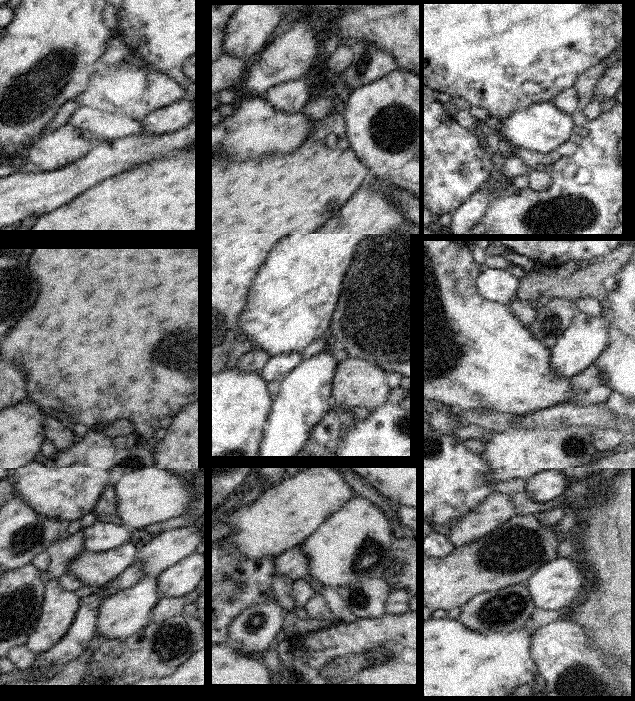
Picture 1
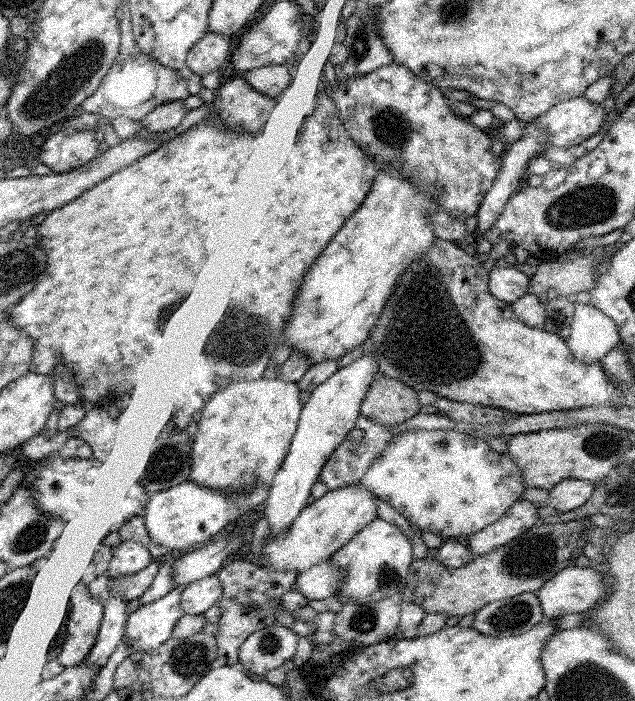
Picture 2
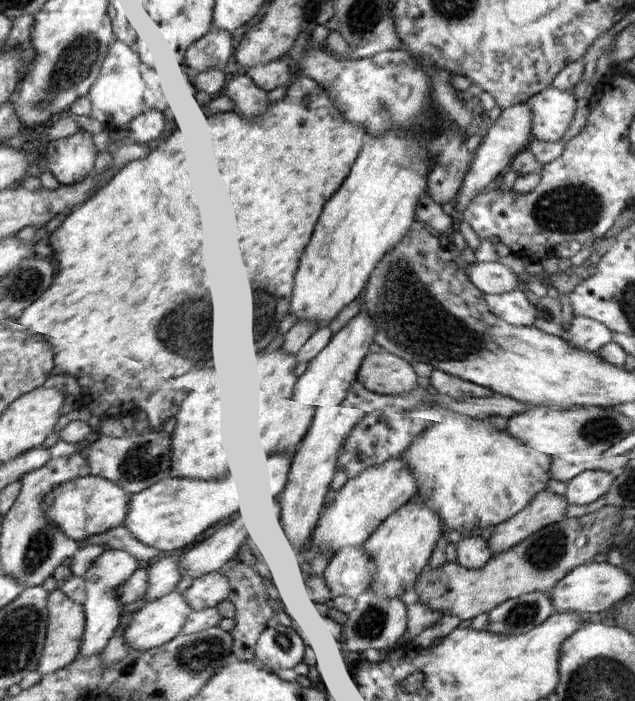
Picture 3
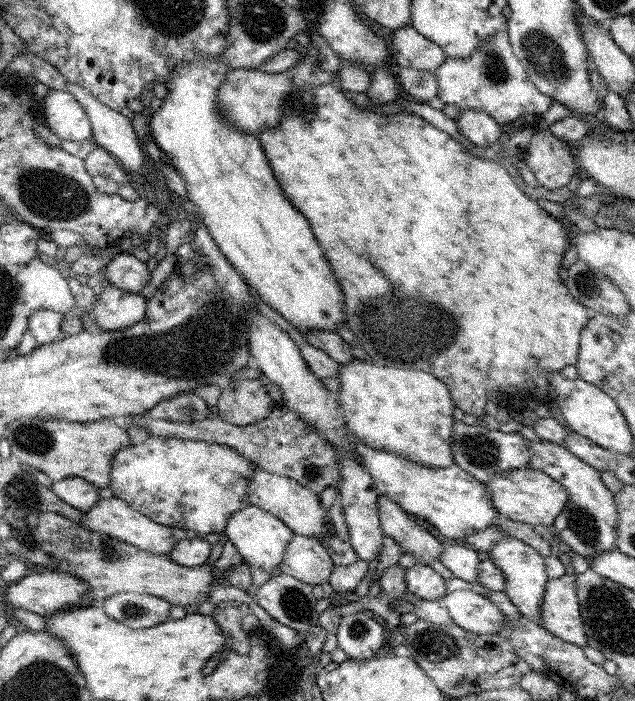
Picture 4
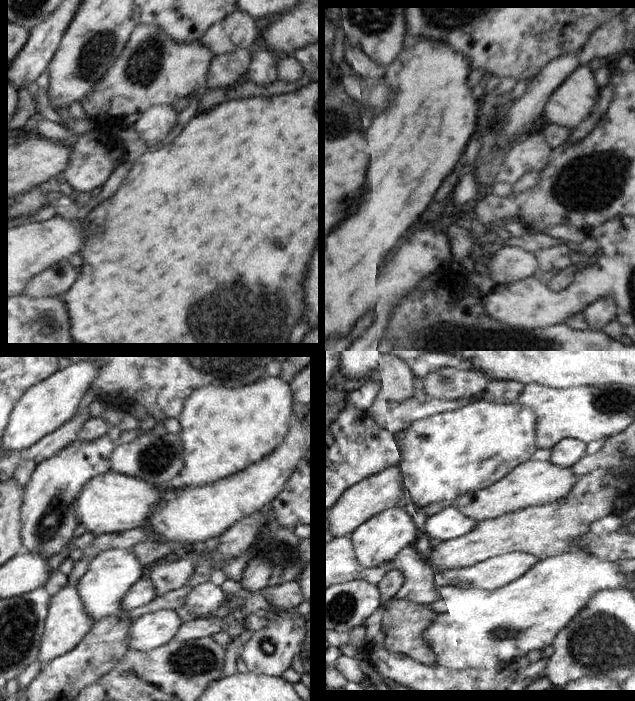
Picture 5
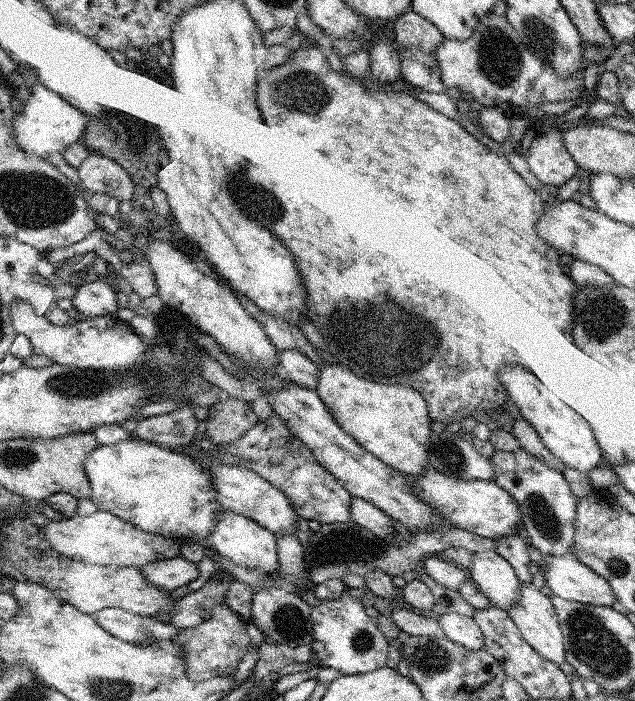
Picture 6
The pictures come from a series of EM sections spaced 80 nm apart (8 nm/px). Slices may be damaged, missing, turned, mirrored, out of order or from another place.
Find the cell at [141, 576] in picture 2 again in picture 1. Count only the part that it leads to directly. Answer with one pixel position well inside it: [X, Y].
[95, 569]

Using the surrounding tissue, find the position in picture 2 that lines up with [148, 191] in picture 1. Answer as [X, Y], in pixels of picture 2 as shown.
[156, 187]

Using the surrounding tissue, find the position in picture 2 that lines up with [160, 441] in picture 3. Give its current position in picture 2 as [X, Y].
[187, 439]

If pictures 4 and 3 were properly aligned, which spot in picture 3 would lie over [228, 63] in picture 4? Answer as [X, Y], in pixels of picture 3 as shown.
[402, 46]

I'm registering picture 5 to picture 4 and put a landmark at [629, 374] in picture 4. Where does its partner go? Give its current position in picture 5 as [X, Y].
[4, 371]

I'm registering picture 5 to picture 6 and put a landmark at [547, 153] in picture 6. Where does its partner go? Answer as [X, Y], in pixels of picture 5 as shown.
[93, 160]

